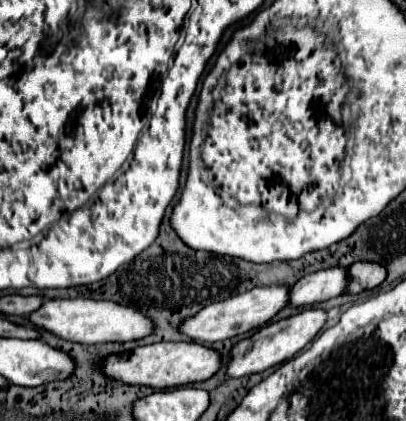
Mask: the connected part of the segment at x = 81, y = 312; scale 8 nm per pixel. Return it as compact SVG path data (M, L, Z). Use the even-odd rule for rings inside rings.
M51 299L45 301L37 313L29 315L31 323L47 329L49 333L75 343L115 343L115 341L137 341L153 333L153 321L141 311L115 303L115 301L95 301L95 299Z

